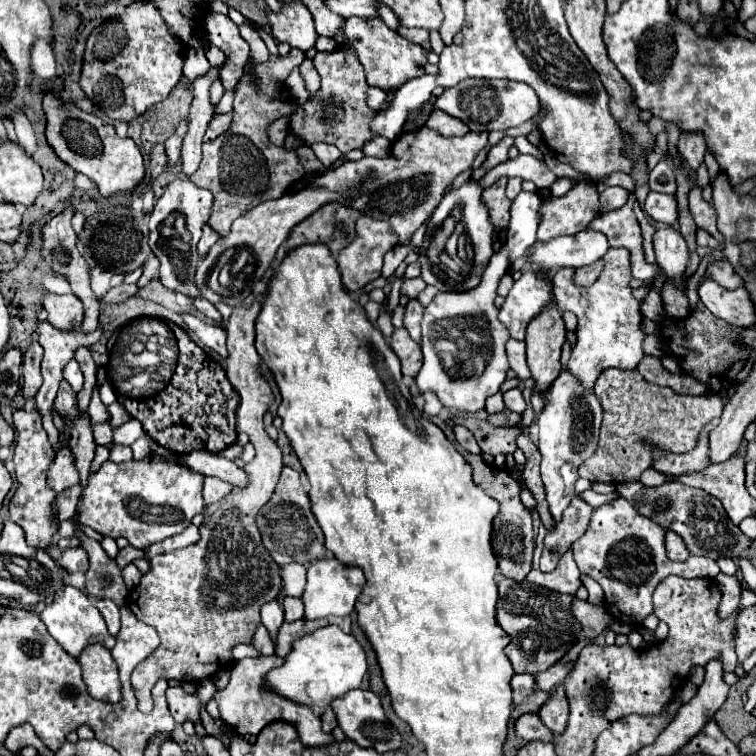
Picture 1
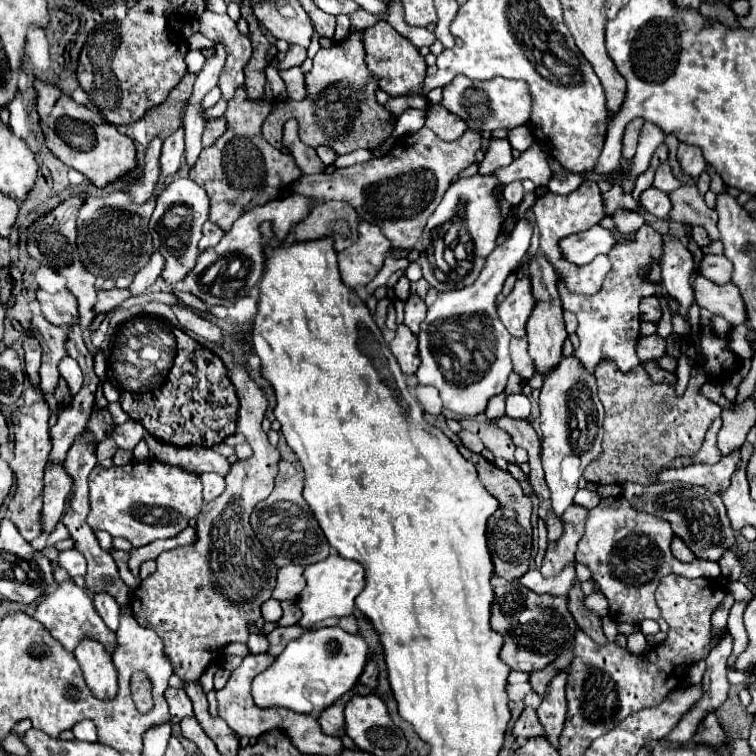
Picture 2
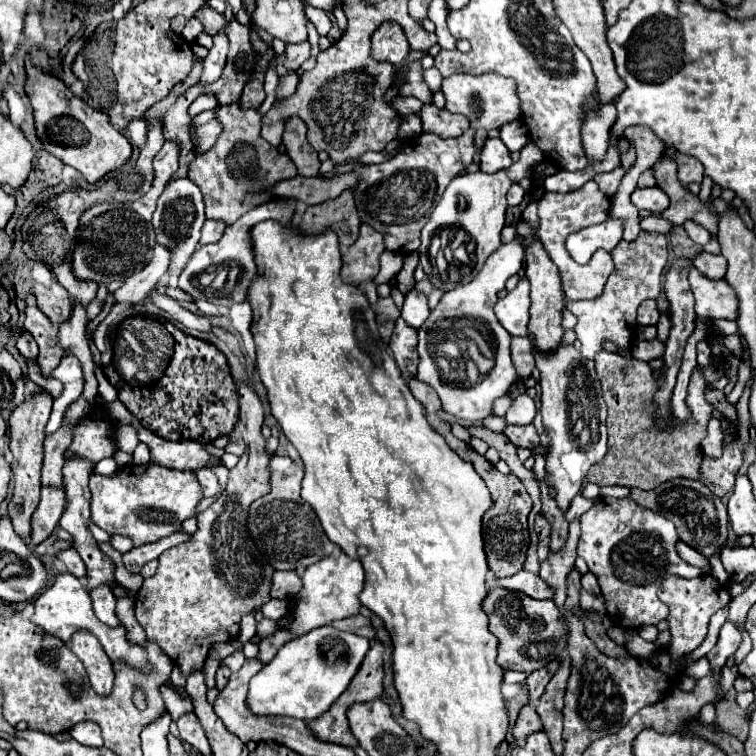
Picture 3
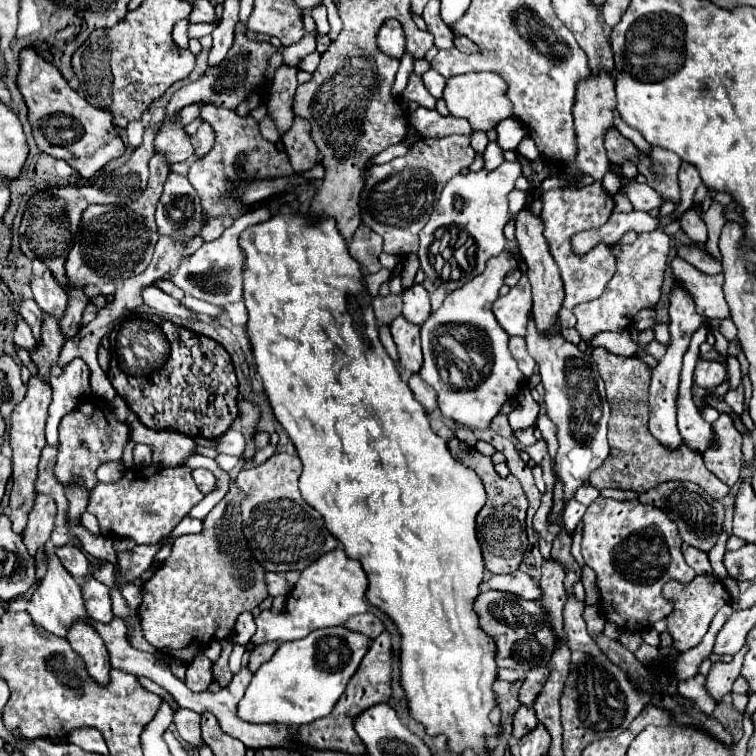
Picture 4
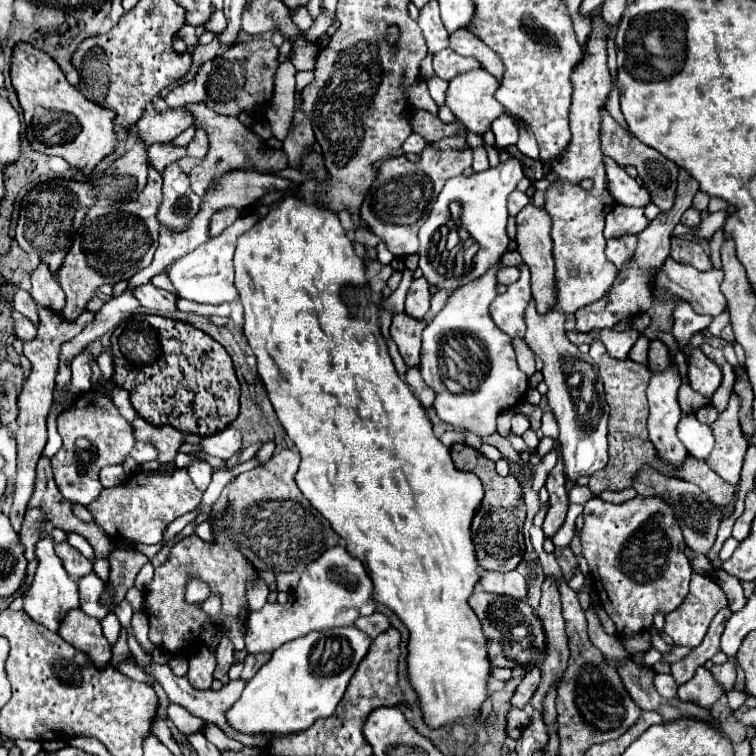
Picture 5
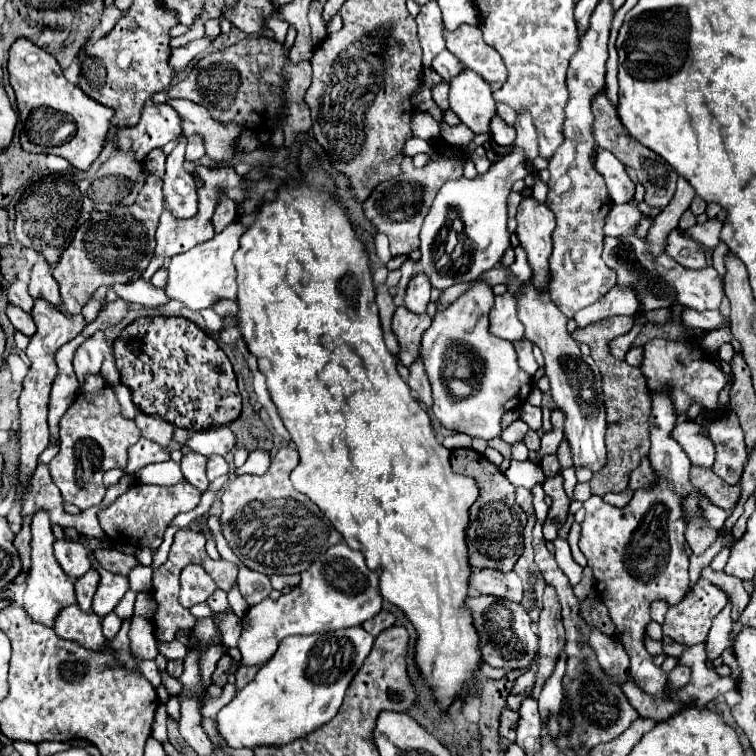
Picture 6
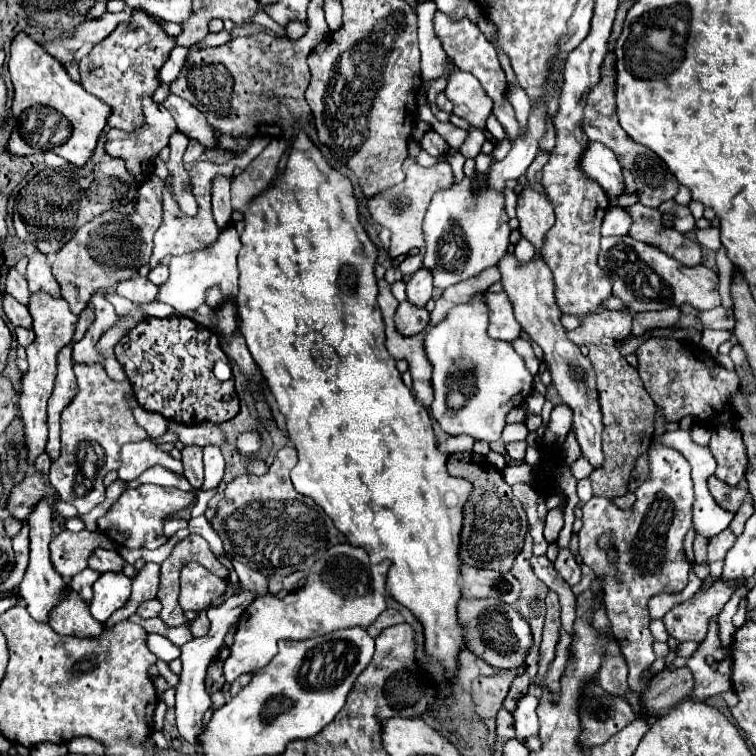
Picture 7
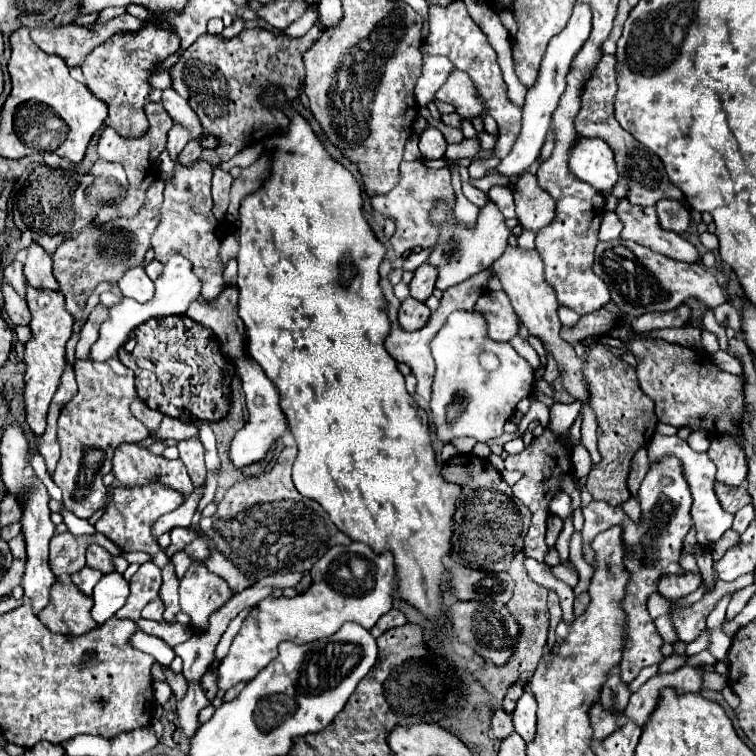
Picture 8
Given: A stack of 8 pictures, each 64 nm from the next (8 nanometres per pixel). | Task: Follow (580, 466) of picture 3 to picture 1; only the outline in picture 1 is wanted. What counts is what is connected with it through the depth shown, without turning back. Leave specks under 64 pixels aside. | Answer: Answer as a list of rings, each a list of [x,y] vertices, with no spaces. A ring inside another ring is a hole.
[[[562,368],[558,380],[554,380],[554,384],[550,384],[550,388],[544,392],[544,410],[538,418],[540,426],[538,450],[542,454],[540,472],[546,486],[546,500],[550,504],[550,512],[556,522],[562,518],[562,512],[566,510],[566,506],[574,496],[578,468],[598,450],[600,422],[602,422],[602,408],[594,390],[582,388],[576,376],[568,372],[568,368]]]

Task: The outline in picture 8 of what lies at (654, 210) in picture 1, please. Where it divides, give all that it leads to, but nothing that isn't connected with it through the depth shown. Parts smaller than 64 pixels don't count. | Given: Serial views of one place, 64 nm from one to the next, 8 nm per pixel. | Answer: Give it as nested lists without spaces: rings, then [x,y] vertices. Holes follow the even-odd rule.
[[[578,136],[570,148],[568,166],[578,180],[592,184],[598,192],[610,190],[618,180],[614,154],[602,138]]]

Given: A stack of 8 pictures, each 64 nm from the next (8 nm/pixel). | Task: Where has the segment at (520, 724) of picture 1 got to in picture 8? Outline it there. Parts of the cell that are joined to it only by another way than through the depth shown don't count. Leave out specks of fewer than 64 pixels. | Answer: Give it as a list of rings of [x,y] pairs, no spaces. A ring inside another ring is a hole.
[[[496,710],[496,712],[492,714],[490,728],[492,728],[492,734],[494,734],[494,738],[498,738],[498,740],[506,738],[506,736],[508,736],[508,734],[514,730],[514,726],[512,726],[512,720],[510,720],[510,716],[508,716],[504,710]]]

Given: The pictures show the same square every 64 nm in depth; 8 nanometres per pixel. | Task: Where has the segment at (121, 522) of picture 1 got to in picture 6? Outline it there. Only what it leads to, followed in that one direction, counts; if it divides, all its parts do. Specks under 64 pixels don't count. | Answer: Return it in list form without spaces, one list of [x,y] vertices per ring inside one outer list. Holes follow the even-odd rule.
[[[184,480],[178,486],[154,486],[154,484],[134,484],[128,488],[126,494],[116,498],[104,512],[98,514],[102,530],[112,542],[130,544],[130,546],[146,546],[156,550],[162,540],[170,520],[180,512],[190,512],[198,506],[200,492]]]

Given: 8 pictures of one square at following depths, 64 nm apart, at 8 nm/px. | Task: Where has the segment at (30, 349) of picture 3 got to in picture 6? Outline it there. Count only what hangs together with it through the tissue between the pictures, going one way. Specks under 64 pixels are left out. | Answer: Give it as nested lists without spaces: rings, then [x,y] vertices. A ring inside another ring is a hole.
[[[10,304],[6,306],[6,316],[8,320],[12,322],[12,326],[20,332],[24,332],[26,336],[32,336],[36,332],[36,326],[34,326],[34,320],[28,312],[22,312],[22,308],[18,308],[16,304]]]

